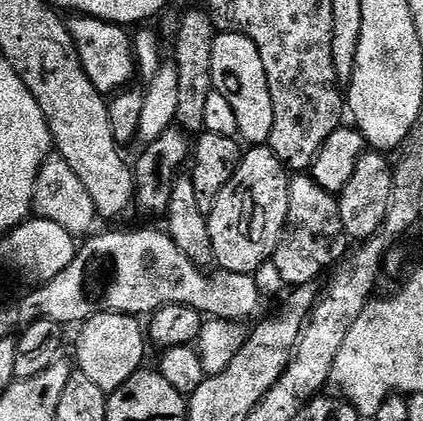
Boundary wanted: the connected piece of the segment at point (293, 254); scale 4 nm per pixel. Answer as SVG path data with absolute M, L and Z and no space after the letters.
M295 174L288 189L286 227L276 245L272 260L283 284L295 288L318 281L322 274L325 276L331 268L342 262L347 251L348 240L340 221L337 198L320 189L320 185L316 185L309 174Z

